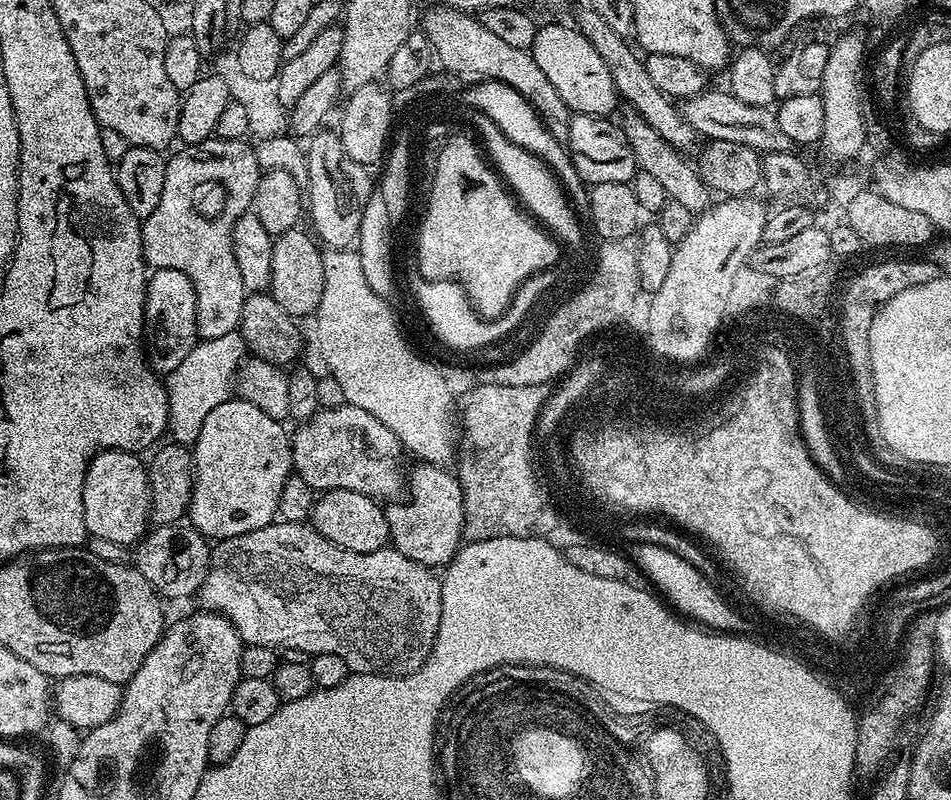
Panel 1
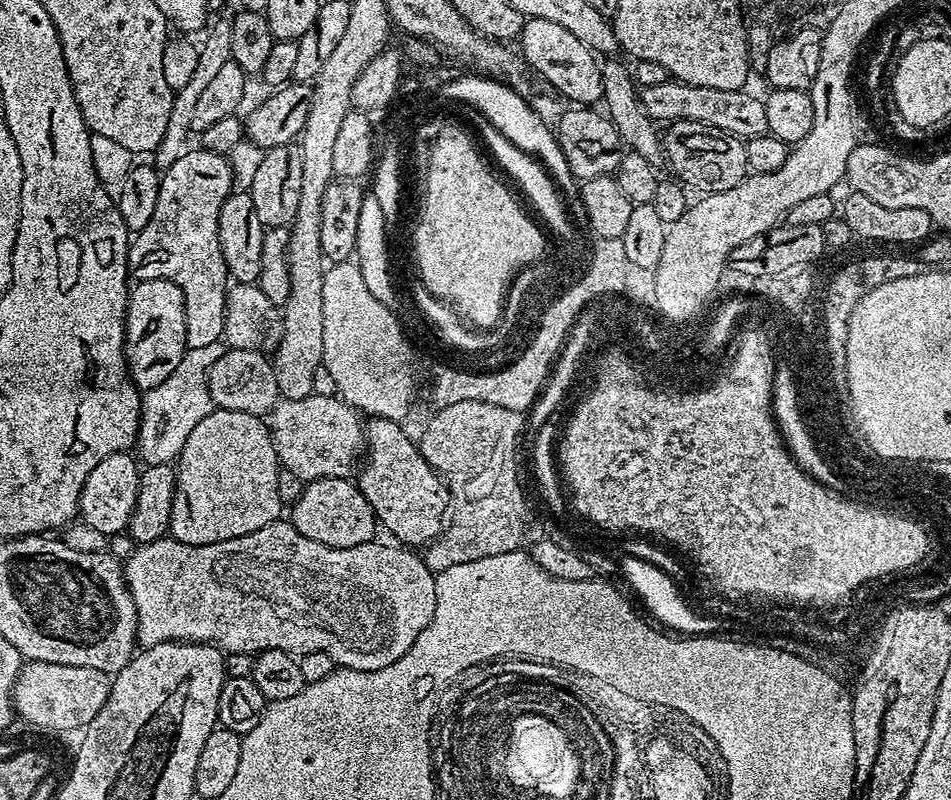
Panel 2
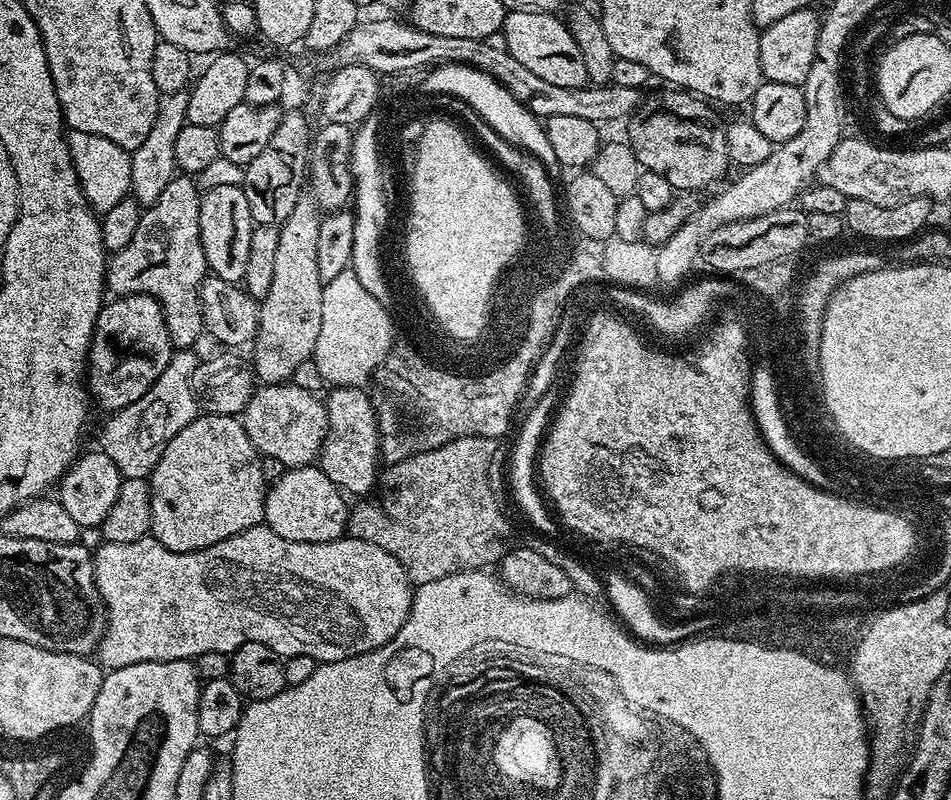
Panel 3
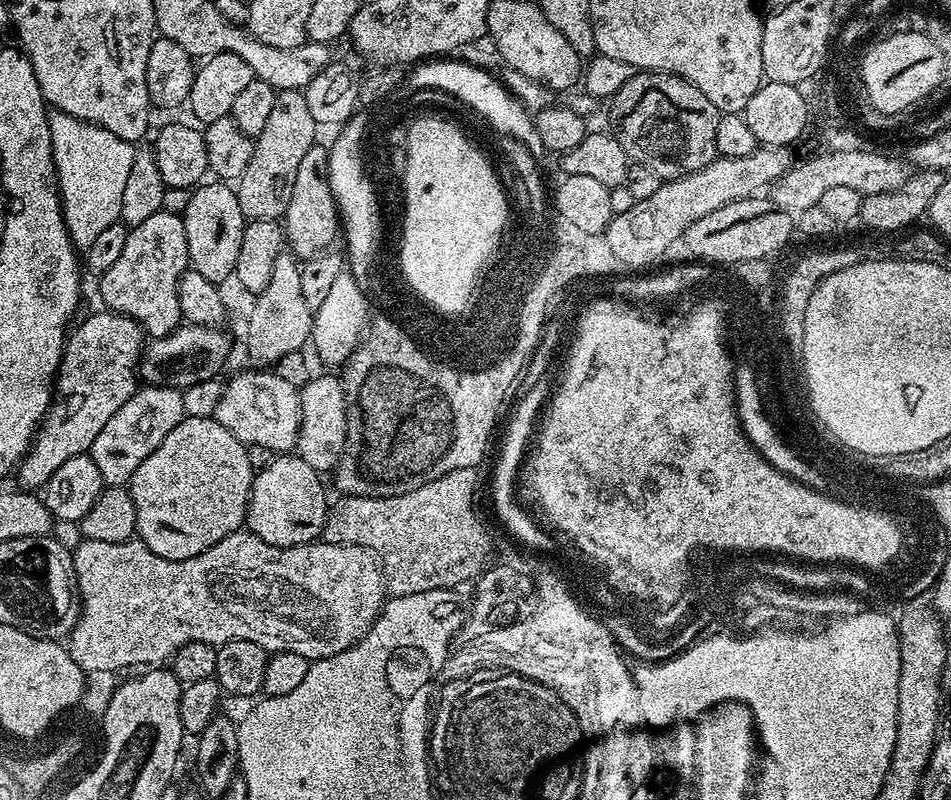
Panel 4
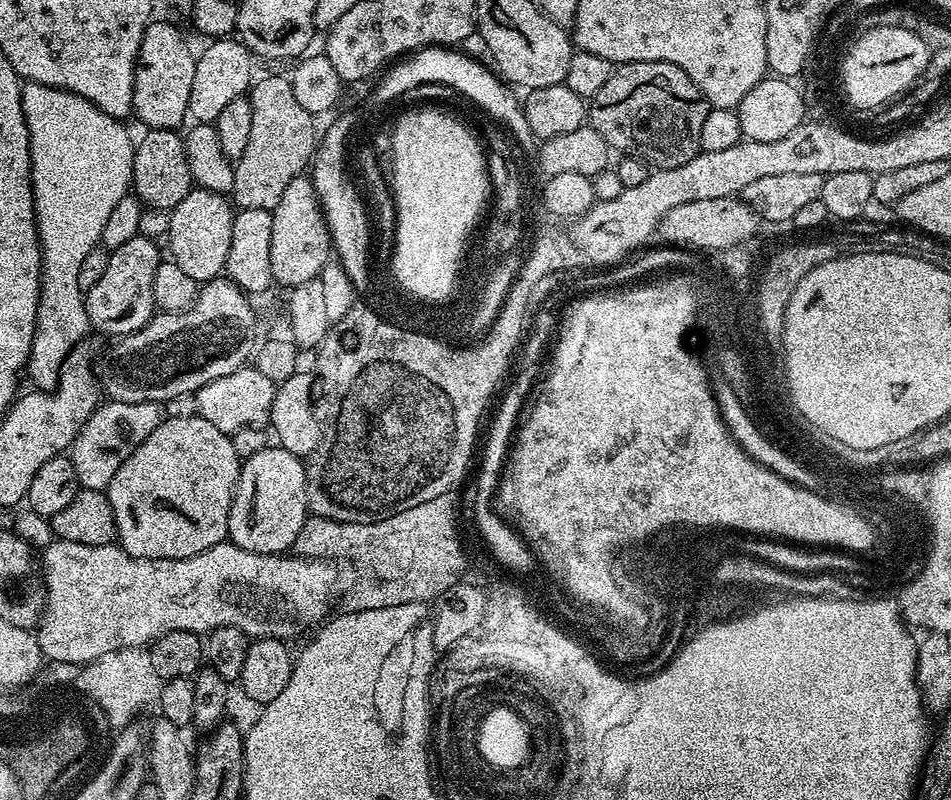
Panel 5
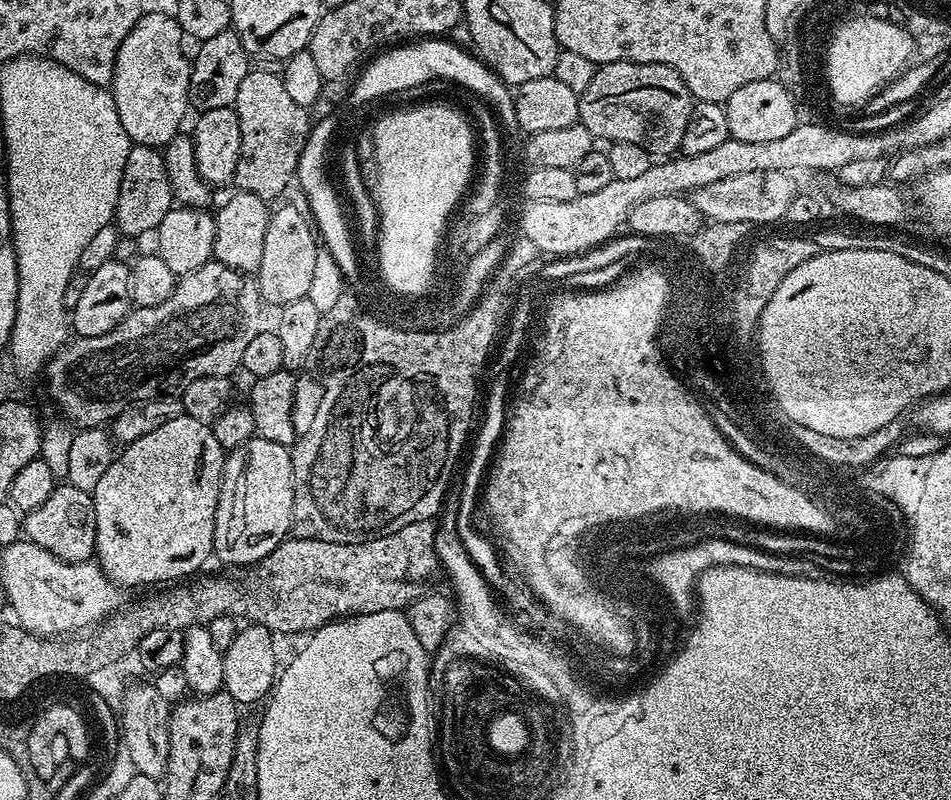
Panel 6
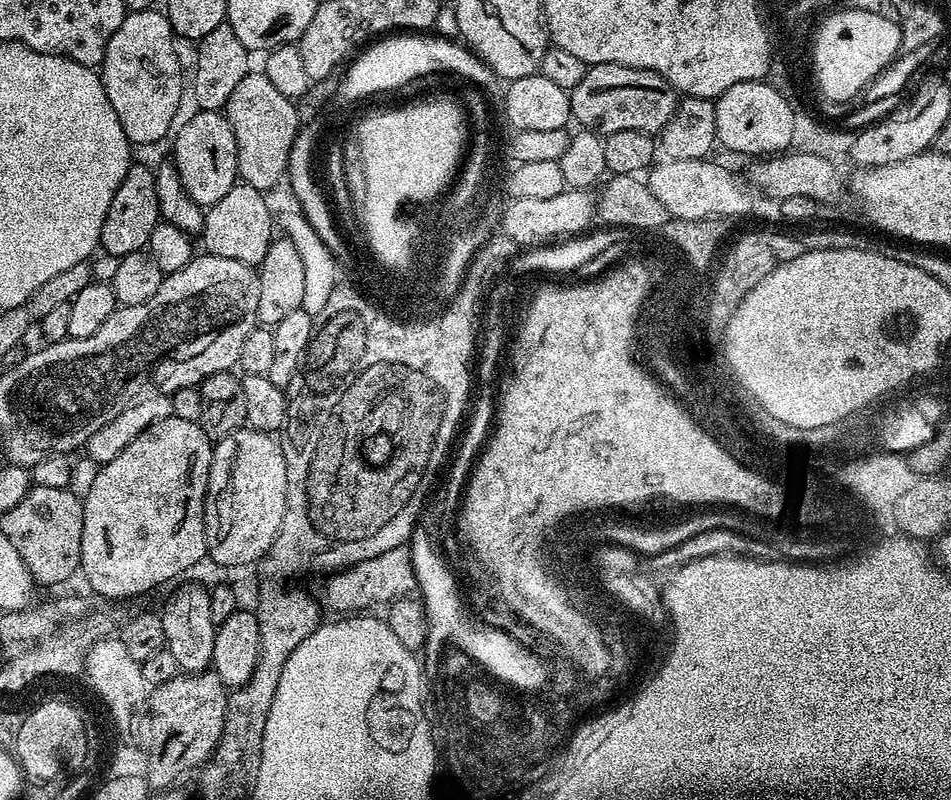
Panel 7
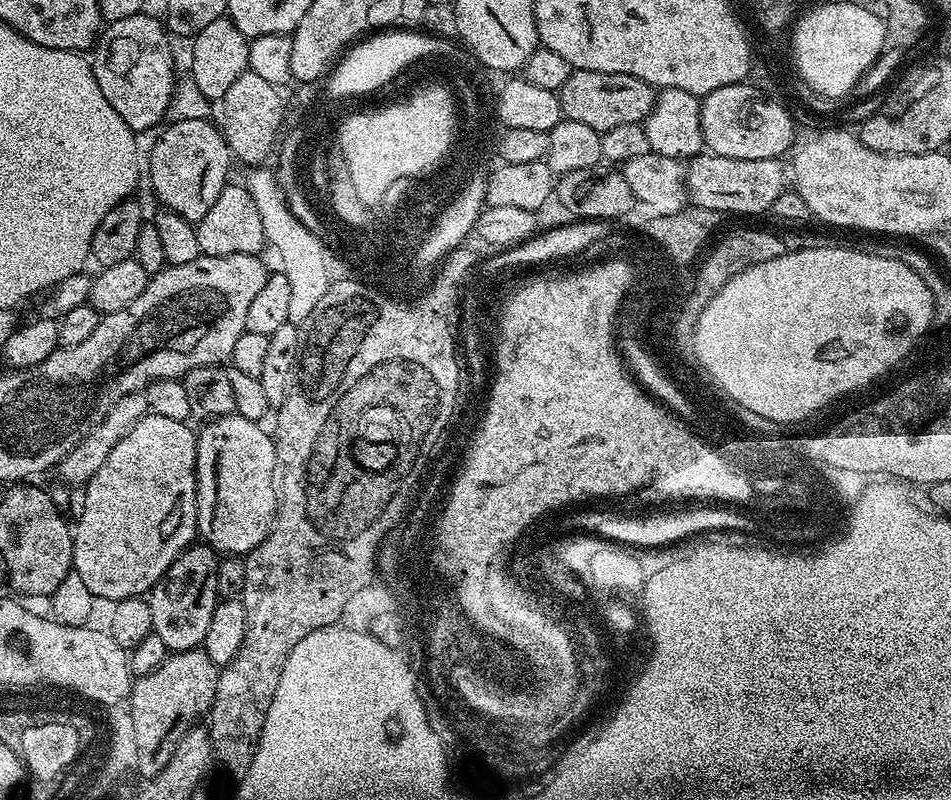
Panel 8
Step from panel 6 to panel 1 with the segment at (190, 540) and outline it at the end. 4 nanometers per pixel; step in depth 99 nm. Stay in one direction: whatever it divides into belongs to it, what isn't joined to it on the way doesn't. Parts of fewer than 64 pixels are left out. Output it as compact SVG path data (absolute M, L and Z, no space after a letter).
M239 398L223 400L218 406L214 406L214 410L210 410L210 414L206 414L206 422L198 434L196 443L191 445L190 448L194 475L192 478L192 497L188 503L186 516L190 521L191 527L199 531L201 535L207 537L209 541L219 542L234 538L238 534L250 534L250 530L262 530L262 526L271 524L277 519L278 502L282 498L282 486L286 486L289 476L293 475L294 472L292 467L290 432L289 429L286 430L284 427L285 425L281 421L270 418L270 414L262 414L262 410L258 410L258 406L254 406L254 402L246 402Z

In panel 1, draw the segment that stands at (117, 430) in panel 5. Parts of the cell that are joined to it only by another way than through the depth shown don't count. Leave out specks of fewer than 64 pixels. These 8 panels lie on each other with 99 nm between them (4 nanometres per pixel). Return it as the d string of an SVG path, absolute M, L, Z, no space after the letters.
M239 331L222 334L222 338L200 340L186 359L178 365L178 370L167 373L168 427L170 436L177 444L193 445L206 422L206 414L214 410L234 392L236 372L246 359L244 339Z

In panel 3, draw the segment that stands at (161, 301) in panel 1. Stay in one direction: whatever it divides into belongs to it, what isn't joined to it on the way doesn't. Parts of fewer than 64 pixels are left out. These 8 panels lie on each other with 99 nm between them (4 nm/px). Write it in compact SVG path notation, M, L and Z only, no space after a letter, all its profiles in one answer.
M118 296L100 309L86 361L86 384L96 397L104 396L105 413L138 402L172 361L174 349L162 306L153 296Z

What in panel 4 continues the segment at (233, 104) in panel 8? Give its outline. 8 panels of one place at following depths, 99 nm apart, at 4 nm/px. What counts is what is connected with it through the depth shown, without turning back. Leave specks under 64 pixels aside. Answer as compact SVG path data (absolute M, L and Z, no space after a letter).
M277 91L274 110L270 110L270 119L266 126L254 138L250 166L235 181L238 206L248 220L280 220L290 202L290 190L294 186L294 174L298 174L298 165L310 146L317 143L318 125L310 118L310 109L306 107L303 91Z

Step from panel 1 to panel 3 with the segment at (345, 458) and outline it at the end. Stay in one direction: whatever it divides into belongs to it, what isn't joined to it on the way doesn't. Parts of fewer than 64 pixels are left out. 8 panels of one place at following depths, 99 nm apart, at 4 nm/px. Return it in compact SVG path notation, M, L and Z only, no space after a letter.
M295 382L265 384L257 387L250 402L244 407L242 423L250 442L261 457L278 458L278 462L282 462L285 469L303 468L319 457L320 447L324 445L324 435L328 433L328 409L317 393L302 390Z

